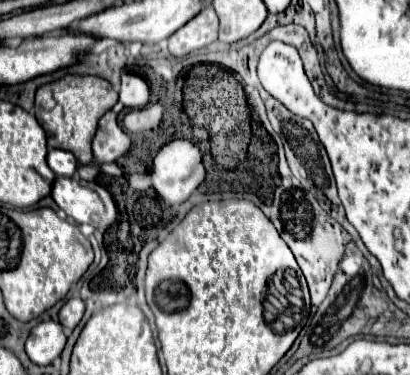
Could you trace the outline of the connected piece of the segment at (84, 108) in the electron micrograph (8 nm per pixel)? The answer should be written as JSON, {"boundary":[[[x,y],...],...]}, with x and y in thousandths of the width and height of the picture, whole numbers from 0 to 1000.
{"boundary":[[[161,200],[146,216],[102,227],[88,243],[88,307],[93,328],[107,339],[117,360],[122,392],[176,403],[195,435],[220,435],[224,429],[220,381],[234,355],[239,317],[259,296],[268,296],[288,267],[288,245],[249,205]]]}

